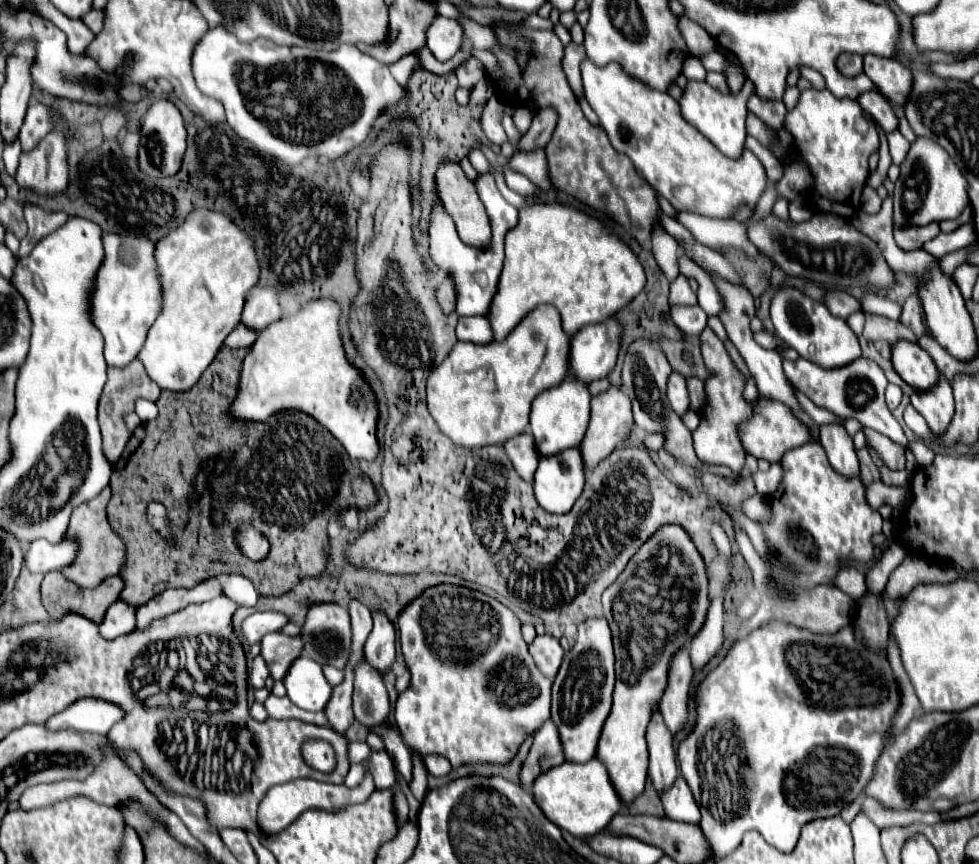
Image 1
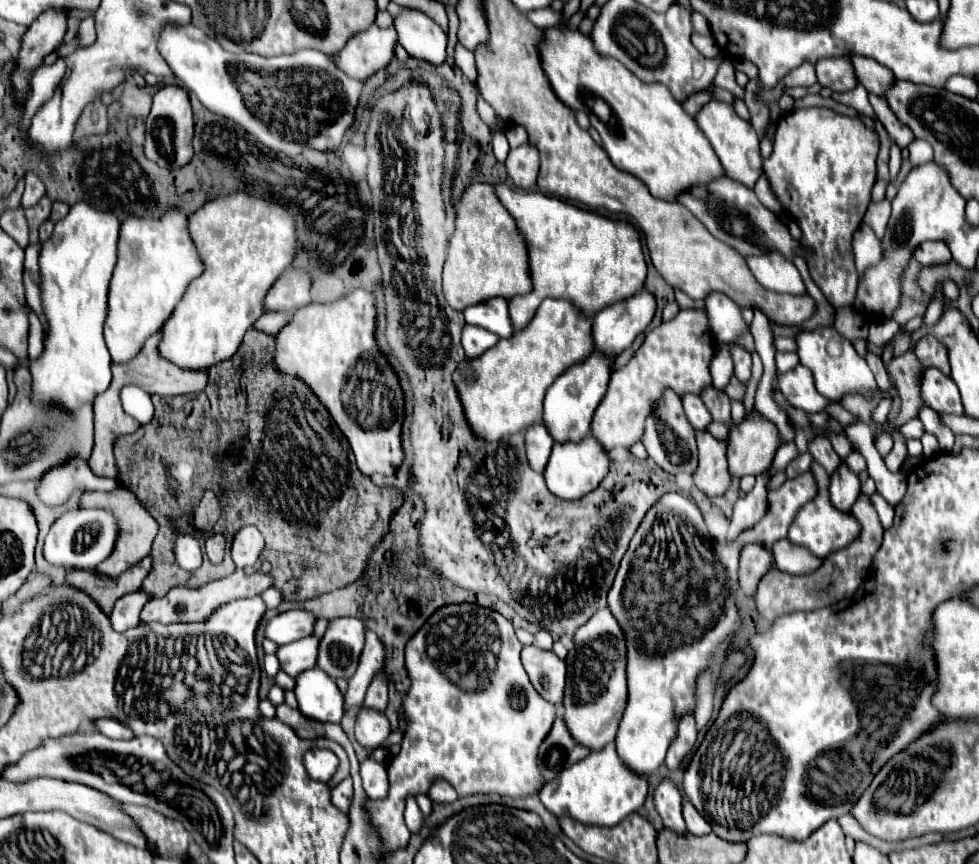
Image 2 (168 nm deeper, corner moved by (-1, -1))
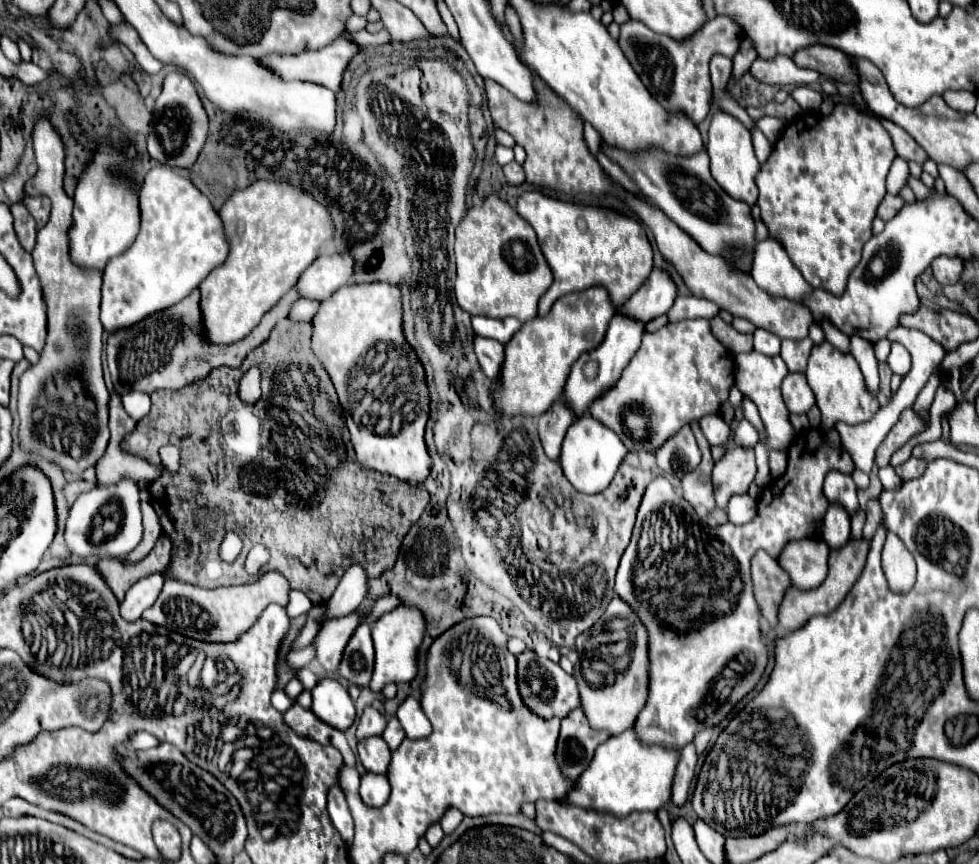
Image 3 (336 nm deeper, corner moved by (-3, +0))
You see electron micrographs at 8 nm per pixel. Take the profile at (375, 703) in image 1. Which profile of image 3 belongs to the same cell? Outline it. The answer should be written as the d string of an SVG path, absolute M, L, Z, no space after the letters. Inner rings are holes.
M367 738L359 746L359 760L367 772L373 774L387 774L391 762L391 750L383 738Z

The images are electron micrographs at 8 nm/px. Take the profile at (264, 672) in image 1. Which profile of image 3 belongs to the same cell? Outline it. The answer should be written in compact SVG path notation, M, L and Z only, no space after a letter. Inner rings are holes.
M309 644L303 649L289 652L285 657L285 661L289 664L289 666L295 669L308 667L313 664L313 672L317 674L319 678L323 678L327 673L316 659L313 644Z

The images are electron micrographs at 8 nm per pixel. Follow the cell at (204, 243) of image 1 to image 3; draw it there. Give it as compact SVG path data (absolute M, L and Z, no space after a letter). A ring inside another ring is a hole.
M257 180L233 192L219 214L231 252L227 262L201 282L201 312L205 336L211 342L237 342L295 286L303 270L319 256L323 242L333 238L335 224L327 206L303 186L273 180Z

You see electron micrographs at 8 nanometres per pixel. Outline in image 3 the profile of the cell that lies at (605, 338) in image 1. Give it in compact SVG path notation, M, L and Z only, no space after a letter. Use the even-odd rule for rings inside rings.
M653 268L649 280L625 302L623 314L641 322L649 322L661 314L667 314L675 298L677 286L673 278L665 270Z

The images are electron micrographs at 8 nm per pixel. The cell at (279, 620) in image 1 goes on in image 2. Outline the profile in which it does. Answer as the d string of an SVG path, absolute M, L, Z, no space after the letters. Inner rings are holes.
M291 609L285 613L277 613L271 621L265 625L265 637L275 641L277 645L291 643L295 639L303 639L311 635L315 617L309 611L303 609Z

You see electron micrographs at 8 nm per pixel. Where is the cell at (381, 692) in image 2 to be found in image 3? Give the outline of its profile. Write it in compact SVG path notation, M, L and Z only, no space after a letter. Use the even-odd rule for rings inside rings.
M371 706L365 708L365 712L359 720L359 726L357 726L357 742L365 740L365 738L371 738L371 736L381 736L383 730L385 730L385 724L387 724L385 716L381 716Z

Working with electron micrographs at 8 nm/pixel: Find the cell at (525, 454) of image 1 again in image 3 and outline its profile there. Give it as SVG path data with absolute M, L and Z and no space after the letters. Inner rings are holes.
M555 402L549 412L541 414L537 420L537 428L539 428L539 438L541 444L545 448L545 454L551 460L559 458L559 450L561 450L561 442L567 434L567 428L571 426L571 422L575 422L577 414L563 402Z

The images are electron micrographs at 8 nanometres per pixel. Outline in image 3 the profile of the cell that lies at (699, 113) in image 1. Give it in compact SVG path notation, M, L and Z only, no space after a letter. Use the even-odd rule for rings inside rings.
M717 112L711 118L709 126L709 144L707 144L707 154L711 158L711 174L715 182L735 200L739 202L749 202L749 206L755 206L757 202L757 186L755 186L755 174L759 172L761 164L755 158L753 144L751 144L751 134L749 130L731 114L727 112Z

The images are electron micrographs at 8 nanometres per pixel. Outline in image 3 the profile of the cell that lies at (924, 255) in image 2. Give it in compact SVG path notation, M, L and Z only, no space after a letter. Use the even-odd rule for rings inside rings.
M939 256L931 264L933 274L941 286L945 284L957 284L963 274L963 260L951 258L951 256Z

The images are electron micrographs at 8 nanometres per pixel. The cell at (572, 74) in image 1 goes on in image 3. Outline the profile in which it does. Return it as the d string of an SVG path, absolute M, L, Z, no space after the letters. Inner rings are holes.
M587 122L584 123L584 139L587 146L589 146L589 152L593 156L597 156L599 151L599 133Z

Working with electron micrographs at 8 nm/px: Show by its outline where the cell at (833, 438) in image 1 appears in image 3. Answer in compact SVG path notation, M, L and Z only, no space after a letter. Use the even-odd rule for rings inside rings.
M833 504L825 514L821 540L829 546L829 550L839 550L849 542L849 528L851 528L849 514L841 506Z

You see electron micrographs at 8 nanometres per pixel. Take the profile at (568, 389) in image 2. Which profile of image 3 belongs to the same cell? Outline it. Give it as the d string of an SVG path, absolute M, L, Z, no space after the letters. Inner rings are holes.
M617 312L613 316L613 320L609 322L609 330L605 334L605 340L601 342L599 348L595 348L593 352L585 352L571 368L569 380L565 384L565 392L563 392L563 400L575 410L577 416L583 416L587 412L587 408L591 406L591 402L595 398L599 398L605 390L609 390L621 376L623 368L629 364L629 360L633 358L635 350L639 350L639 342L645 334L645 324L639 320L631 320L627 314ZM585 364L595 364L595 372L593 374L585 374Z

